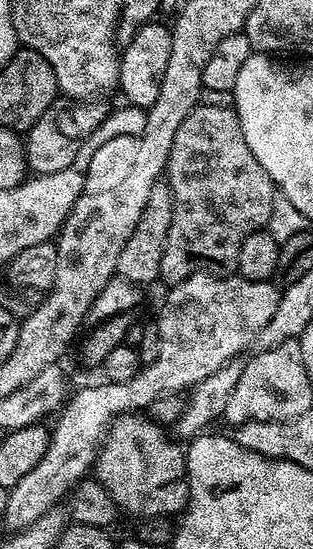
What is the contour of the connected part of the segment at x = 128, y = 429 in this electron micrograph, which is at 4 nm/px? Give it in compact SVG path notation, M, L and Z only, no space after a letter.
M136 410L117 416L108 425L108 433L100 443L100 451L96 453L94 476L108 491L110 498L114 498L121 513L128 515L129 512L132 516L140 516L136 518L172 518L183 513L188 507L188 471L184 461L185 449L179 448L175 444L177 441L164 432L167 431L161 425L153 422L147 414L141 414Z

